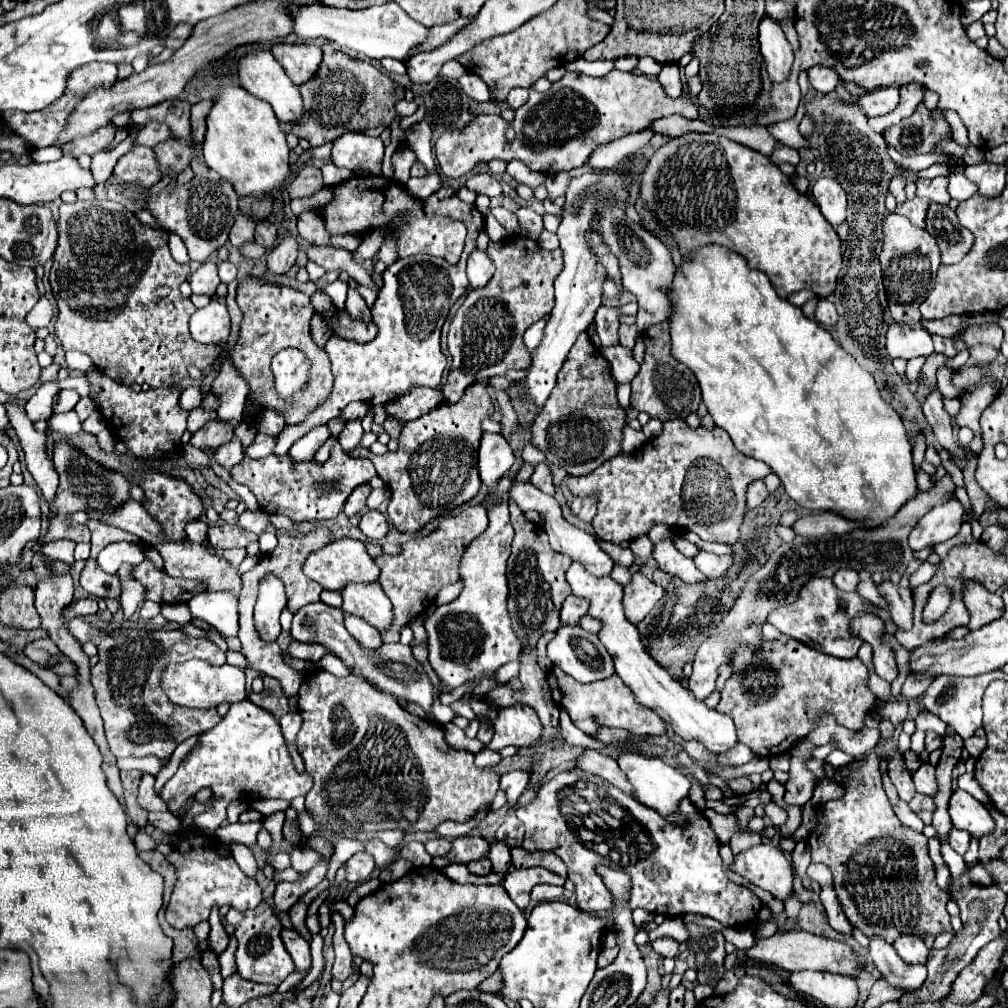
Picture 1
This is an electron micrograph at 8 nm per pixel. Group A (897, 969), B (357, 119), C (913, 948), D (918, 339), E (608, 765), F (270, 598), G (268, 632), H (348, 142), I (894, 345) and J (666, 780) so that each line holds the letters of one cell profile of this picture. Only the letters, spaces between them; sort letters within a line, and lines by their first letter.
A
B
C
D I
E
F G
H
J

